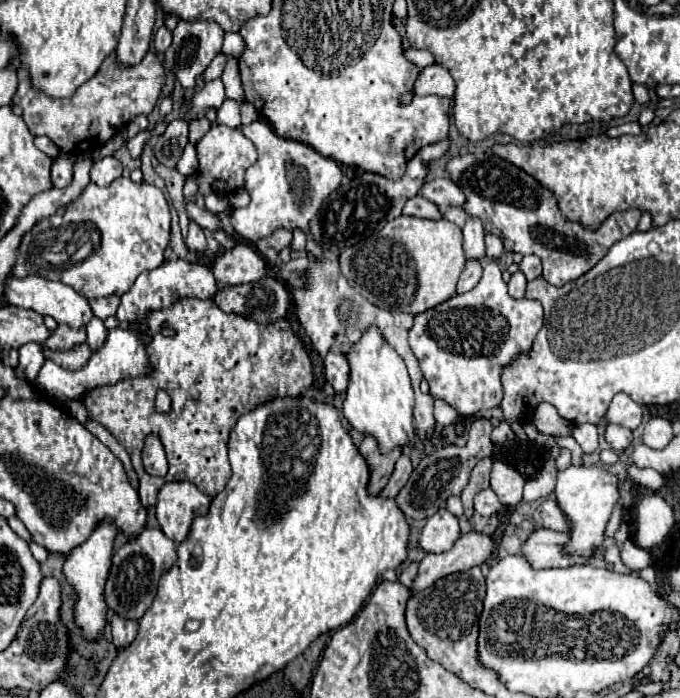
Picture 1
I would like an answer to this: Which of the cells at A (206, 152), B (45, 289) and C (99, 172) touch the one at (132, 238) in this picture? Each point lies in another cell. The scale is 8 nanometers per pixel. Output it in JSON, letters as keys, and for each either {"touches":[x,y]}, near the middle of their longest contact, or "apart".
{"A":"apart","B":{"touches":[52,280]},"C":{"touches":[105,185]}}

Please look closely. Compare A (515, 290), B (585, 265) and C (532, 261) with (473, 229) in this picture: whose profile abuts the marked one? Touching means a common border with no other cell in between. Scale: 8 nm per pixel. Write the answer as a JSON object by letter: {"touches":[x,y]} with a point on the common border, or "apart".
{"A":"apart","B":{"touches":[481,221]},"C":"apart"}

